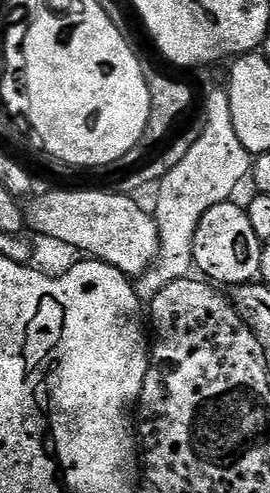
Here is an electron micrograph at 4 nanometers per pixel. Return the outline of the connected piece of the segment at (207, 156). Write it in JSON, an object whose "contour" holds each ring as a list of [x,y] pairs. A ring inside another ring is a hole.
{"contour":[[[225,89],[212,90],[206,99],[206,125],[199,130],[196,144],[156,185],[156,205],[152,214],[157,223],[158,253],[153,264],[135,282],[141,302],[149,303],[173,280],[185,279],[193,270],[194,241],[200,217],[213,205],[229,202],[238,185],[251,174],[252,156],[240,144],[232,126],[230,94]]]}

